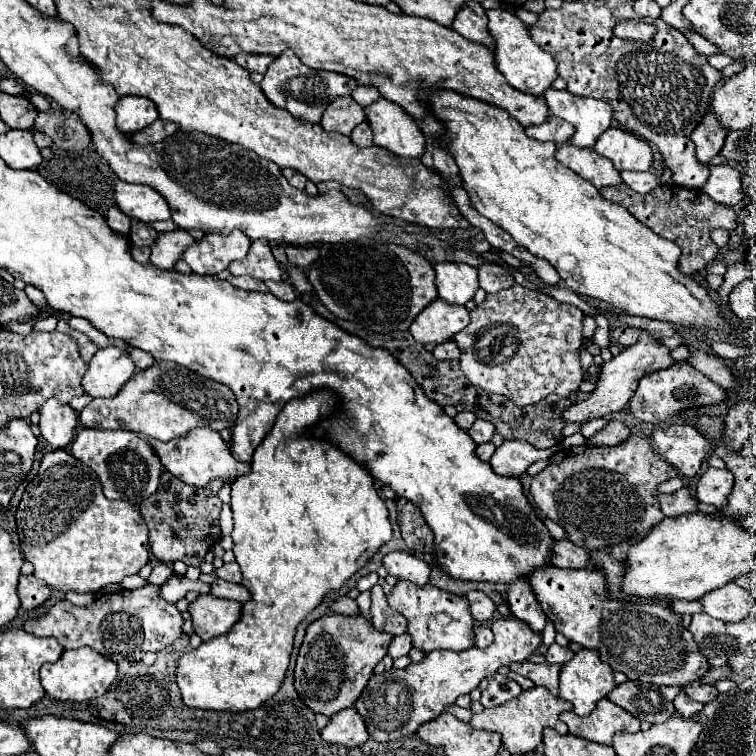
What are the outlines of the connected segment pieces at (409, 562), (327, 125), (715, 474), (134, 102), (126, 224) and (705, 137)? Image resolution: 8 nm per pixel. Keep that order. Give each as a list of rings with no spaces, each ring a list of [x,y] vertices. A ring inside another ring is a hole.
[[[390,552],[382,558],[382,564],[384,568],[388,570],[388,574],[396,576],[396,578],[402,578],[402,580],[410,580],[418,586],[424,586],[428,584],[428,576],[430,576],[430,566],[416,558],[414,554],[408,554],[408,552]]]
[[[350,96],[346,98],[338,98],[332,104],[328,104],[328,108],[322,114],[320,126],[326,132],[338,132],[338,134],[350,134],[360,122],[364,122],[364,108],[358,106]]]
[[[708,468],[706,474],[698,480],[696,496],[704,504],[712,504],[714,508],[724,508],[728,502],[728,494],[732,490],[734,476],[730,470],[716,470]]]
[[[124,96],[116,104],[116,126],[126,134],[132,134],[150,126],[156,118],[158,118],[156,104],[148,98]]]
[[[112,206],[106,212],[106,224],[124,236],[128,236],[128,232],[130,232],[130,218],[124,212],[120,212],[118,206]]]
[[[712,112],[704,114],[696,130],[690,134],[690,140],[696,144],[696,158],[702,164],[708,164],[724,146],[724,140],[728,136],[728,130],[716,120]]]

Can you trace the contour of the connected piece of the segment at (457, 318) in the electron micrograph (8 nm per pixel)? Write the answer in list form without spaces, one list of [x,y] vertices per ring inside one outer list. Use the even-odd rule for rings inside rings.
[[[438,298],[426,308],[426,312],[422,312],[422,316],[416,316],[410,332],[420,344],[442,344],[464,330],[468,324],[470,314],[464,306],[446,304]]]

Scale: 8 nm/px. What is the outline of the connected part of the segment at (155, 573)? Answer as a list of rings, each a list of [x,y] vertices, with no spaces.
[[[156,564],[154,570],[152,570],[152,574],[150,574],[150,578],[148,578],[148,584],[160,586],[160,584],[164,584],[172,574],[174,574],[174,572],[172,572],[172,568],[170,568],[168,564]]]

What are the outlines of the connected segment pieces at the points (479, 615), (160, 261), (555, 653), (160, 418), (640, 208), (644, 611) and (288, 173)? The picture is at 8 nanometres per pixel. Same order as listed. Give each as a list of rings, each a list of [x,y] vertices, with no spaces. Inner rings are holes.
[[[468,592],[466,598],[470,600],[470,612],[474,616],[474,620],[480,622],[490,622],[494,612],[496,612],[496,604],[484,594],[484,592]]]
[[[172,230],[172,232],[158,232],[152,244],[152,264],[164,270],[174,268],[176,260],[182,258],[186,248],[194,244],[194,238],[186,230]]]
[[[556,642],[546,650],[546,662],[550,664],[566,664],[568,660],[572,660],[574,652],[570,648],[564,648],[564,646],[558,646]]]
[[[156,362],[150,368],[136,372],[128,384],[114,398],[94,398],[82,412],[80,424],[94,430],[130,430],[148,438],[168,442],[184,436],[188,430],[208,426],[212,430],[232,428],[238,416],[238,404],[234,392],[210,378],[174,364]]]
[[[620,184],[614,188],[602,188],[600,194],[606,200],[612,200],[612,202],[624,206],[636,220],[640,220],[644,226],[648,226],[658,236],[678,244],[682,250],[680,268],[686,274],[704,270],[708,264],[712,264],[716,260],[720,248],[710,240],[710,230],[714,230],[714,228],[734,230],[738,226],[736,212],[732,208],[714,204],[714,200],[710,200],[702,190],[688,190],[688,188],[684,190],[682,186],[674,184],[672,190],[668,186],[658,186],[654,192],[650,192],[650,196],[638,196],[636,192],[630,192],[630,188],[626,188],[626,184]]]
[[[546,566],[530,576],[530,584],[534,588],[538,602],[544,608],[544,614],[554,622],[558,632],[562,632],[570,642],[578,642],[584,648],[598,650],[600,658],[608,662],[612,670],[624,672],[628,680],[662,684],[662,686],[686,686],[700,680],[710,670],[708,658],[700,652],[690,630],[682,626],[682,616],[676,618],[676,612],[662,604],[624,602],[610,598],[604,572],[598,568],[562,570],[556,566]]]
[[[284,168],[284,170],[282,170],[282,174],[284,174],[284,178],[286,178],[294,188],[304,190],[304,184],[306,184],[306,180],[308,180],[304,174],[300,174],[300,172],[292,170],[292,168]]]

